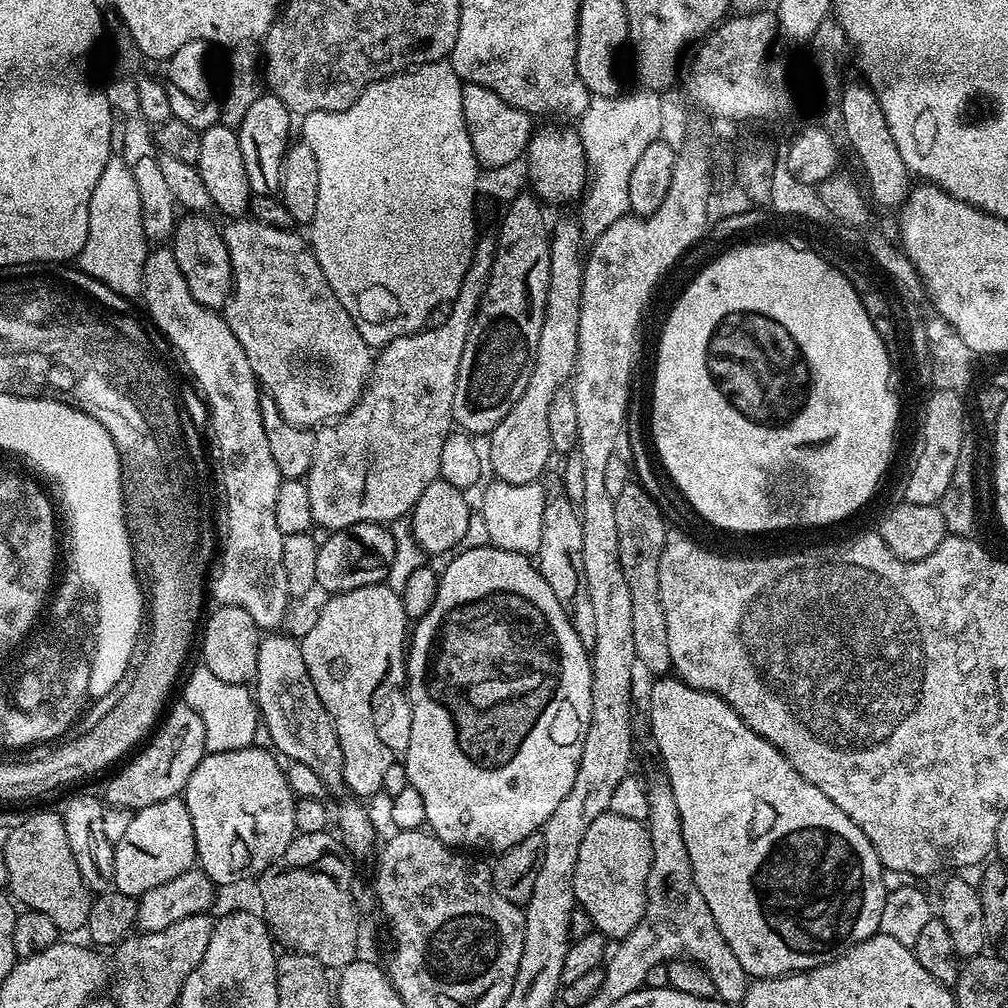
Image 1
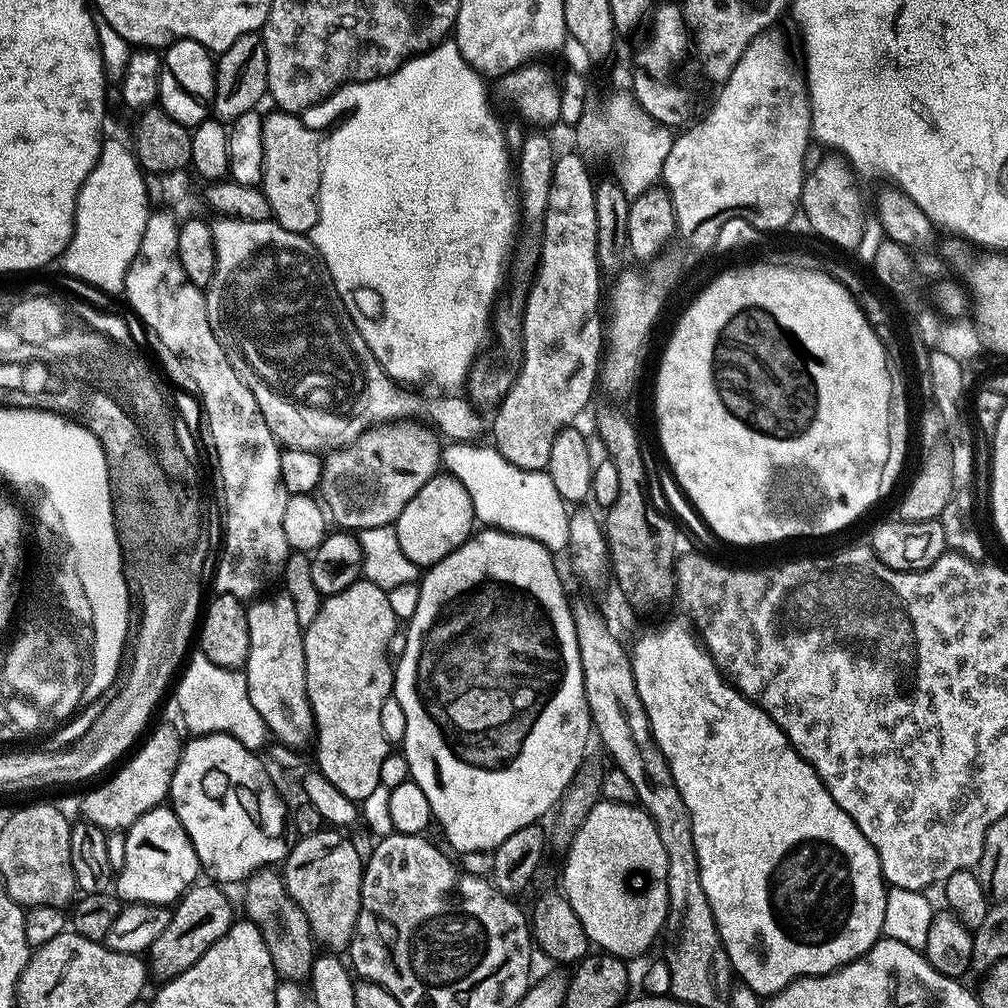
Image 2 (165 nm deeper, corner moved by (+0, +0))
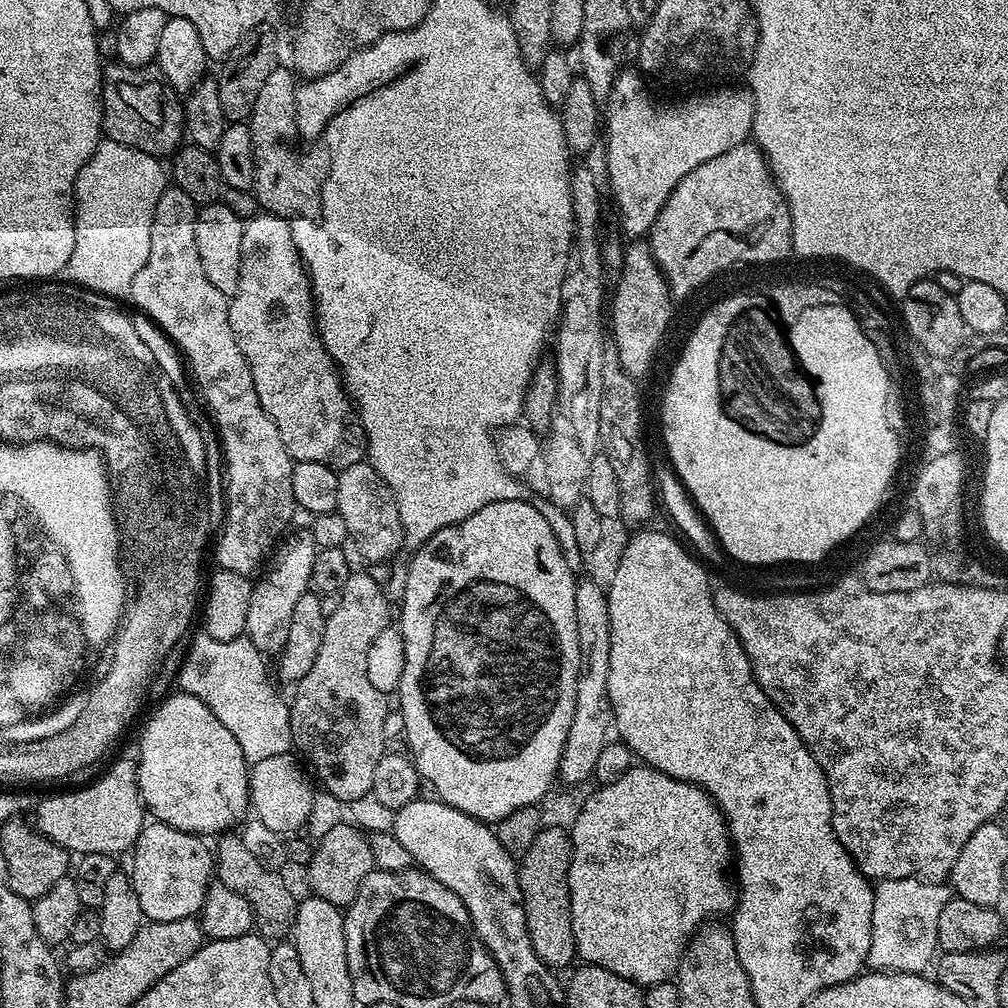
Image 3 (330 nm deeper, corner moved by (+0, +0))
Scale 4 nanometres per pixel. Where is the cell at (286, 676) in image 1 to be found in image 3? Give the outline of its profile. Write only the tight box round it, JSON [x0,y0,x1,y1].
[244,535,317,654]

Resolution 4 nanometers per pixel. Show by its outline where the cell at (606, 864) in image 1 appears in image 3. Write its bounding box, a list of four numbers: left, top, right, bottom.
[568,766,738,986]

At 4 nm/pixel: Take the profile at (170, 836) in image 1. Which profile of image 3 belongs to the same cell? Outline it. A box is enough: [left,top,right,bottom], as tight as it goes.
[130,823,214,922]

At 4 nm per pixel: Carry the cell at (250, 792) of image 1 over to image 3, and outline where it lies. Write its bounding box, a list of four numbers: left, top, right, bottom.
[138,695,250,833]

